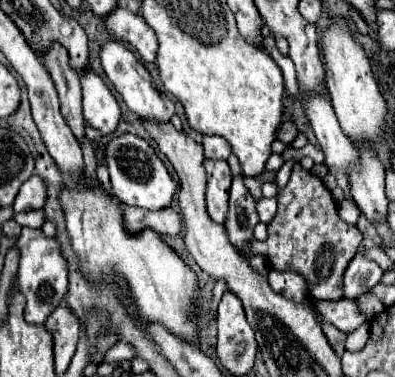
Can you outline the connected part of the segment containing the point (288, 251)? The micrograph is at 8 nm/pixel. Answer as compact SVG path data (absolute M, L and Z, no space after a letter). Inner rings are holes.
M294 163L288 185L280 191L278 213L268 223L268 237L264 241L250 239L246 249L240 249L244 257L260 255L276 271L296 271L304 277L312 277L310 297L324 301L342 299L342 275L350 259L358 253L362 233L356 225L348 225L338 217L336 203L326 189L324 181L300 163Z

